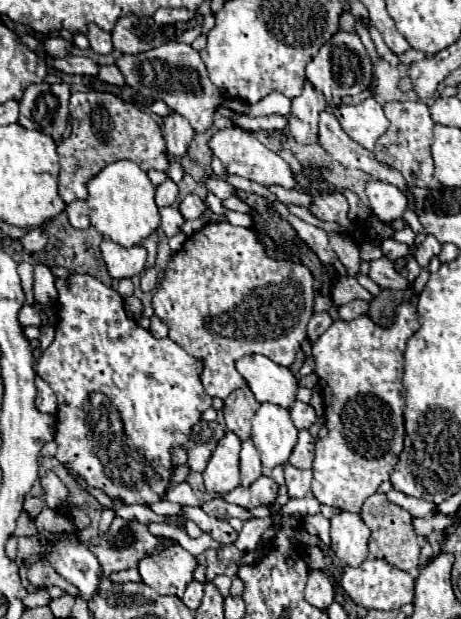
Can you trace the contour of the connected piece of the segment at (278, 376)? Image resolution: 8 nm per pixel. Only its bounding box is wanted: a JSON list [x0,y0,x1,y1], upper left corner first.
[237,355,297,409]

